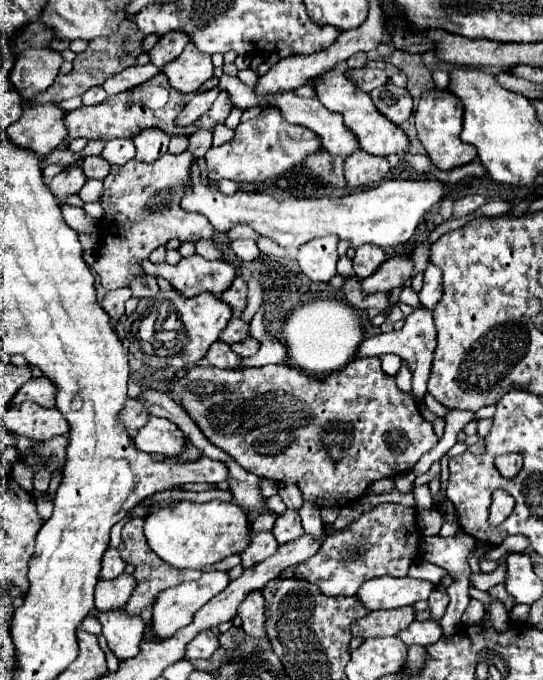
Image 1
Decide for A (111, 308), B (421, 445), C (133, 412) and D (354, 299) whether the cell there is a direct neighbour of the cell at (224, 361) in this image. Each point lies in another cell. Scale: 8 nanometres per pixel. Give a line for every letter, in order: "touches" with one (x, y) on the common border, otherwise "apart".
A: apart
B: touches (220, 367)
C: apart
D: apart

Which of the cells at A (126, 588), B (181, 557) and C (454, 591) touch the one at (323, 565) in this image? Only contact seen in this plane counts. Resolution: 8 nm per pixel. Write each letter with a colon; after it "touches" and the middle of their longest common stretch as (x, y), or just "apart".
A: apart
B: apart
C: touches (420, 547)

